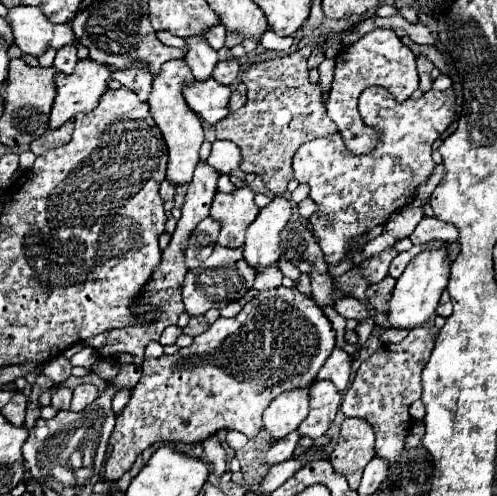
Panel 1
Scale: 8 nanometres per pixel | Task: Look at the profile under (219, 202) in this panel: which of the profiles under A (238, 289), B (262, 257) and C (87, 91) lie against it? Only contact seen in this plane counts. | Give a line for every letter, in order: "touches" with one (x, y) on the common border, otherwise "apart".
A: touches (228, 247)
B: touches (249, 225)
C: apart

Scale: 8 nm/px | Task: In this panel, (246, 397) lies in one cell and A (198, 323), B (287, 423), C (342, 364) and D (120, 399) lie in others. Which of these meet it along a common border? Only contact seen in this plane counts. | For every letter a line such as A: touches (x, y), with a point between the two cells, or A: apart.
A: touches (207, 328)
B: touches (277, 395)
C: touches (324, 361)
D: touches (126, 403)

